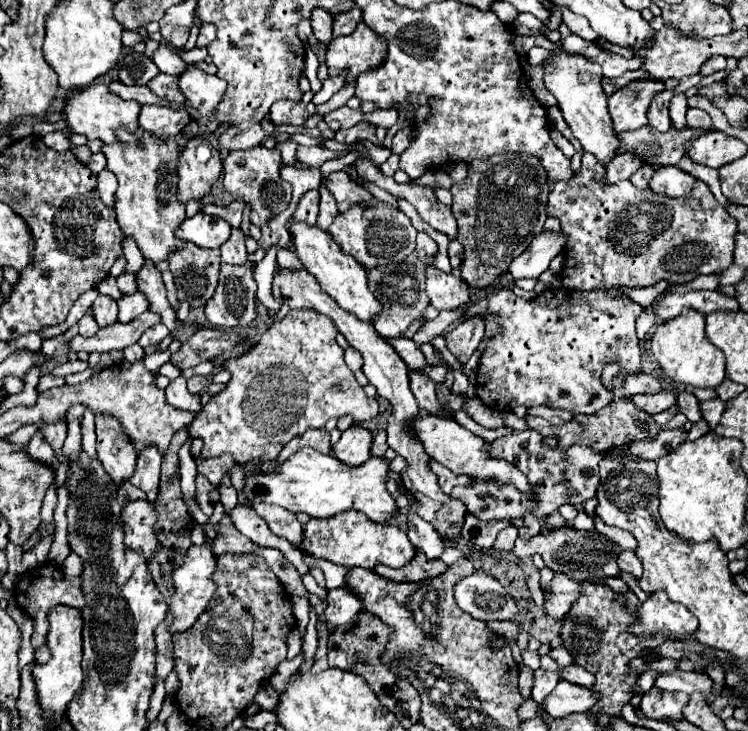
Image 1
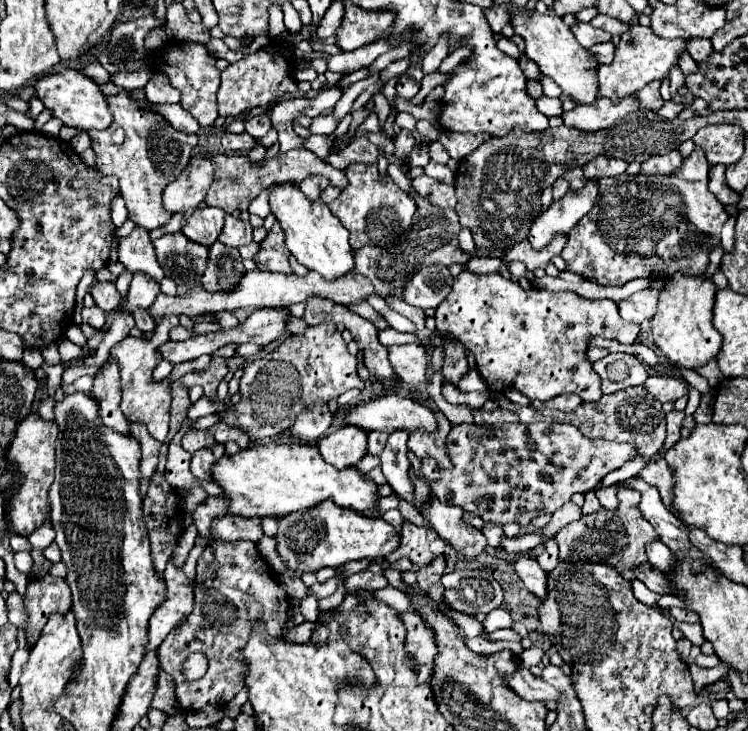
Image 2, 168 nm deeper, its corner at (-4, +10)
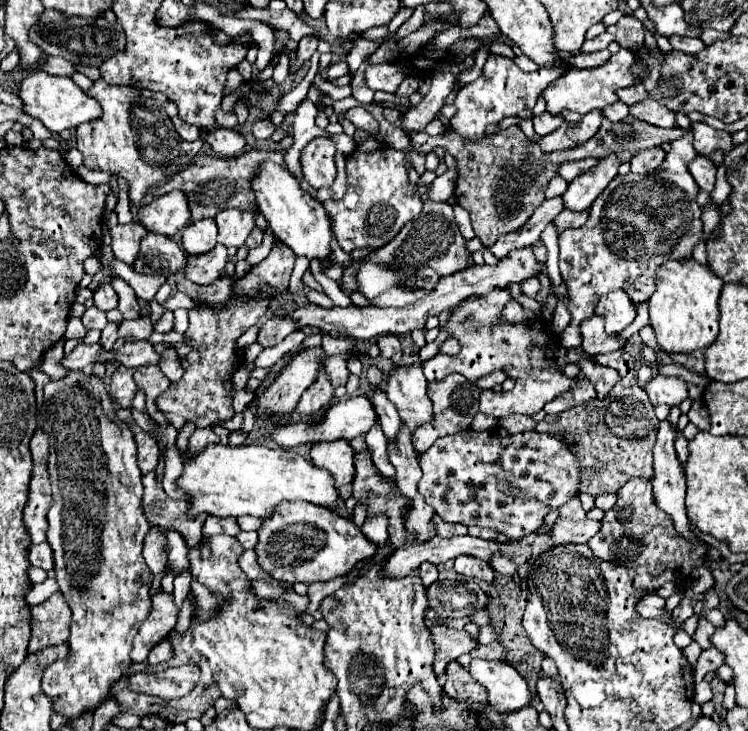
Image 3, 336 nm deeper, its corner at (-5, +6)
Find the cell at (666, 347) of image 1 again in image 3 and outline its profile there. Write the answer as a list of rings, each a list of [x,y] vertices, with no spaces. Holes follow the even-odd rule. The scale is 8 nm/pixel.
[[[695,259],[677,263],[667,261],[657,269],[657,289],[649,299],[651,327],[655,329],[657,343],[667,353],[693,353],[703,351],[719,335],[719,291],[723,287],[709,267],[699,265]]]

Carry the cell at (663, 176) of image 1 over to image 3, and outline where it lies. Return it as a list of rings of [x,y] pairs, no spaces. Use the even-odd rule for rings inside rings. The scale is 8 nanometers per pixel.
[[[645,149],[645,153],[637,153],[637,157],[633,157],[631,173],[649,175],[663,163],[663,159],[665,159],[663,149]]]

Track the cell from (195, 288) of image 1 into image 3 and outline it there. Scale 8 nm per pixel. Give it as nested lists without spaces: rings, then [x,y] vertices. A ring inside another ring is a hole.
[[[149,233],[141,239],[141,253],[135,261],[135,269],[147,275],[177,275],[185,271],[187,253],[183,247],[167,235]]]

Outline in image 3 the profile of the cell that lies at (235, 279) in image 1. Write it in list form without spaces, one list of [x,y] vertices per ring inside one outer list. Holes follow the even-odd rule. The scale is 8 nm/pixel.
[[[217,245],[209,253],[203,255],[189,255],[185,275],[197,285],[213,285],[225,273],[225,265],[229,261],[227,247]]]

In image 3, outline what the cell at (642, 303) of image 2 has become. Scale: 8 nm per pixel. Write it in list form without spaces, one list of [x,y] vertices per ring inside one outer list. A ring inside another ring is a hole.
[[[613,291],[599,299],[595,313],[601,313],[605,317],[605,329],[607,333],[619,333],[625,327],[631,325],[637,311],[631,301],[631,297],[625,291]]]

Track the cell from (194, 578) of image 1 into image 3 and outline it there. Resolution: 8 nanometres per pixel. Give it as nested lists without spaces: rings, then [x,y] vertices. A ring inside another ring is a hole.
[[[159,591],[153,595],[153,613],[143,621],[133,643],[131,657],[135,663],[147,661],[151,649],[175,629],[177,615],[179,609],[173,603],[173,593]]]

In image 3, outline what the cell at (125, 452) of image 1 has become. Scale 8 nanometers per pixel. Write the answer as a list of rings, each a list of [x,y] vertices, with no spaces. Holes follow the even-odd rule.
[[[107,323],[107,327],[101,331],[101,347],[105,351],[113,351],[113,345],[117,341],[117,323]]]

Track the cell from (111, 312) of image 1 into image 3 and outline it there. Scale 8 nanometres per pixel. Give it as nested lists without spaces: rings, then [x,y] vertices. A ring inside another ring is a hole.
[[[101,285],[95,289],[93,293],[93,301],[95,301],[95,307],[101,309],[101,311],[109,311],[109,309],[115,309],[117,303],[119,303],[119,297],[117,293],[113,291],[111,285]]]

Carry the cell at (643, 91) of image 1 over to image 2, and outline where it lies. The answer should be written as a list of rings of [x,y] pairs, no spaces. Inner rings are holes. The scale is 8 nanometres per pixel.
[[[634,95],[624,97],[618,105],[610,103],[610,99],[596,99],[592,105],[578,105],[572,111],[562,113],[564,125],[578,129],[578,131],[598,131],[610,127],[616,119],[626,117],[632,111],[638,111],[640,103],[636,101]]]

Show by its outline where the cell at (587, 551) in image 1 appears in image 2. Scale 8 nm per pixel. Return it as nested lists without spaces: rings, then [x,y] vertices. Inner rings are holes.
[[[628,483],[618,485],[618,507],[616,511],[600,509],[592,515],[580,517],[578,521],[566,525],[556,533],[556,541],[560,547],[560,559],[572,559],[572,561],[596,561],[596,563],[608,563],[616,565],[618,573],[624,575],[628,581],[634,581],[634,569],[648,561],[646,557],[646,545],[656,541],[656,531],[644,517],[640,517],[640,493],[632,489]]]

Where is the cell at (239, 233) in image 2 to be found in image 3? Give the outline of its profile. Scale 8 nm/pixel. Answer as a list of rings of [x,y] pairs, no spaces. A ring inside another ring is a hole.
[[[225,209],[215,217],[219,235],[217,241],[225,247],[241,247],[255,229],[255,215],[237,209]]]

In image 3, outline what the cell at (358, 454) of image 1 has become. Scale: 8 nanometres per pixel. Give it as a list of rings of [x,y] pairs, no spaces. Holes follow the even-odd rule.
[[[337,439],[331,443],[315,443],[311,449],[311,463],[331,471],[335,483],[341,487],[353,481],[355,475],[355,451],[349,441]]]

